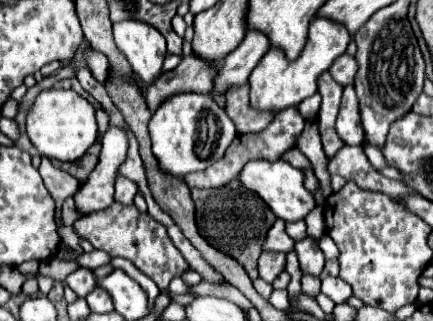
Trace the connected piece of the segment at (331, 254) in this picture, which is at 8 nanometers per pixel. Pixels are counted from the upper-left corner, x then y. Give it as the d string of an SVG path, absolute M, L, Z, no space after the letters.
M324 234L324 236L320 238L320 248L322 248L326 260L334 260L334 258L338 258L338 248L336 248L334 240L332 240L328 234Z

